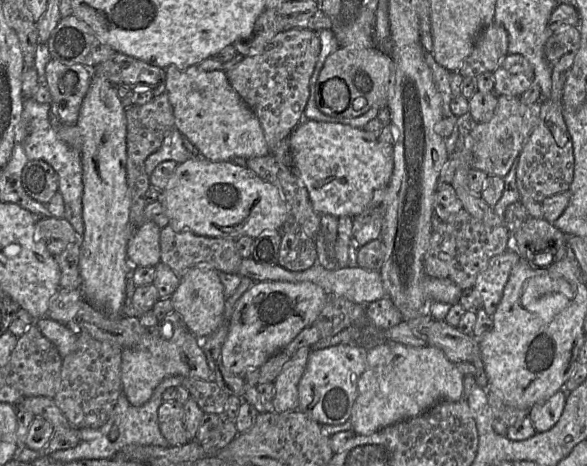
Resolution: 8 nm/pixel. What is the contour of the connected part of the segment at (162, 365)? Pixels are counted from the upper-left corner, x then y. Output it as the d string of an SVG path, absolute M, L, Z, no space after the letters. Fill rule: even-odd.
M159 326L133 348L122 350L121 382L123 393L133 406L141 406L152 396L154 389L165 378L180 375L185 378L200 378L214 381L214 373L207 363L201 347L202 339L190 332L165 339L160 335Z

